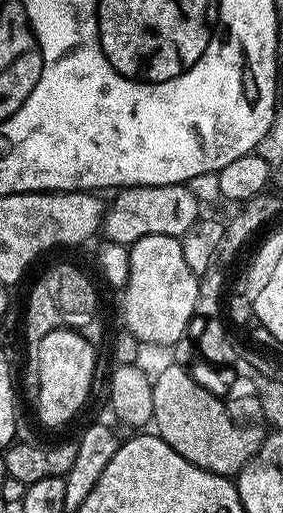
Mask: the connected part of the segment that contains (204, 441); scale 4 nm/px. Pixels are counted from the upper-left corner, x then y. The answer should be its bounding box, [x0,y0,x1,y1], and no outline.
[152,363,253,478]

